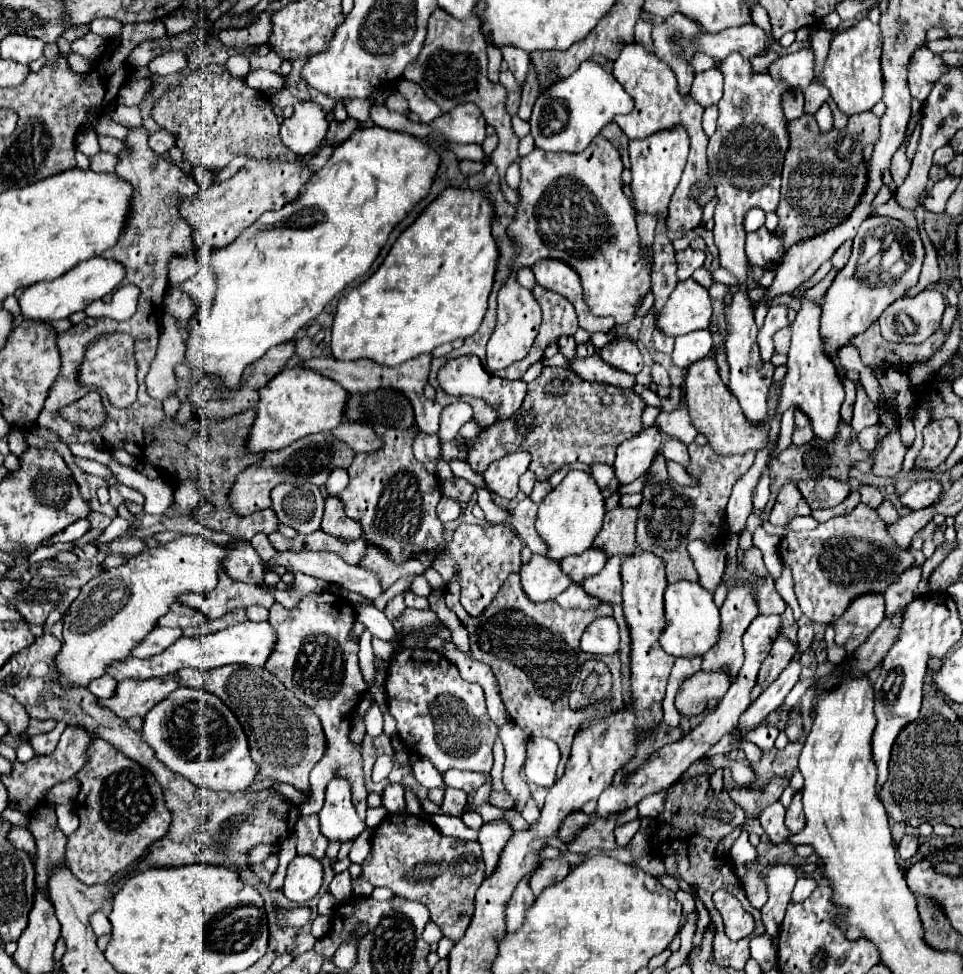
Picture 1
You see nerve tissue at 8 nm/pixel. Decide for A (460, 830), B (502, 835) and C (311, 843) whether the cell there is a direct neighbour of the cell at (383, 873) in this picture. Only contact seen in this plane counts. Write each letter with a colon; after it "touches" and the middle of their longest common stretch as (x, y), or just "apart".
A: touches (449, 834)
B: touches (482, 857)
C: apart

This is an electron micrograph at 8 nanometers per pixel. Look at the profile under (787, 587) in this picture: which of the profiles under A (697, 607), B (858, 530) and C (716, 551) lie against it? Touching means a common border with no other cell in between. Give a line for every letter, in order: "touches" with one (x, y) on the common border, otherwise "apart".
A: apart
B: touches (793, 587)
C: apart

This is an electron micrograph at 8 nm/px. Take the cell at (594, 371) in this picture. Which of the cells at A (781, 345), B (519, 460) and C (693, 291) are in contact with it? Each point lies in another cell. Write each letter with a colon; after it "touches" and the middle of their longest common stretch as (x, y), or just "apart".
A: apart
B: apart
C: apart

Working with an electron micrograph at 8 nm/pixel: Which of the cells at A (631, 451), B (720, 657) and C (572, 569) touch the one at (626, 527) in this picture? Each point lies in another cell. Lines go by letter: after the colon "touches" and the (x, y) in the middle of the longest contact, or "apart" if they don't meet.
A: apart
B: apart
C: touches (600, 550)

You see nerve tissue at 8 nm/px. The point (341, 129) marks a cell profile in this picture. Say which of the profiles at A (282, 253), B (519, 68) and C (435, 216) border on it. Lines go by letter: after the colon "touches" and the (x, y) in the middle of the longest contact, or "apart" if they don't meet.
A: touches (348, 137)
B: apart
C: apart

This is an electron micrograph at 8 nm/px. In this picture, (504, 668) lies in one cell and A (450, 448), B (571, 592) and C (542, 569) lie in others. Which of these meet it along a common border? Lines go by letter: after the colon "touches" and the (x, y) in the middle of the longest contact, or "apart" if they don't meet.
A: apart
B: touches (576, 607)
C: touches (527, 595)

